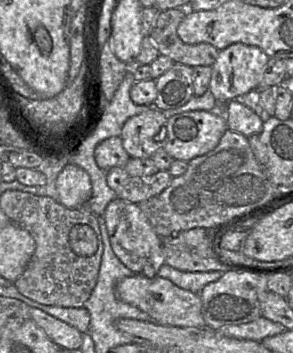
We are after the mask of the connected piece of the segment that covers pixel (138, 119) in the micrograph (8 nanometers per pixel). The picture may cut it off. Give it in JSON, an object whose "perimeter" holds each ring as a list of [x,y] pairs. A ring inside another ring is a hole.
{"perimeter":[[[148,110],[127,119],[120,138],[128,155],[151,158],[157,150],[164,148],[167,120],[160,110]]]}

